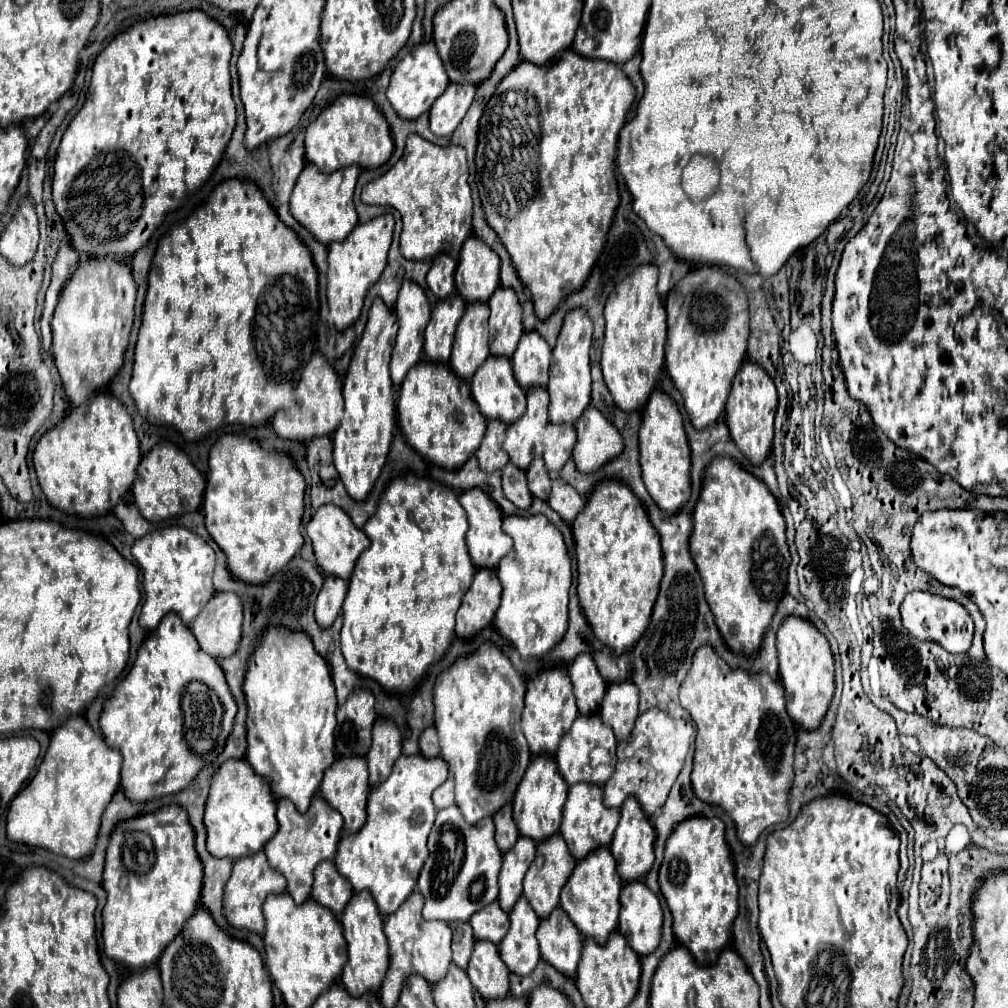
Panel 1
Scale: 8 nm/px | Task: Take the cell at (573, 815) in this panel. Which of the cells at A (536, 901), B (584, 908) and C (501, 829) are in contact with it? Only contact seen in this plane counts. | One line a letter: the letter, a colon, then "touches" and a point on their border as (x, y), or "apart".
A: touches (567, 846)
B: touches (591, 851)
C: apart

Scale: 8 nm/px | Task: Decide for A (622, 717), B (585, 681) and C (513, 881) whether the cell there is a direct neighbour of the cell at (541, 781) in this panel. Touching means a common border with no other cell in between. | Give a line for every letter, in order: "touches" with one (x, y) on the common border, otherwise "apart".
A: apart
B: apart
C: touches (528, 837)

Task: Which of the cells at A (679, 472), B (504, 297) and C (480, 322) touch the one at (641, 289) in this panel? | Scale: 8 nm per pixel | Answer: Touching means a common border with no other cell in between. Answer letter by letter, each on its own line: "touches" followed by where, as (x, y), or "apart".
A: touches (648, 397)
B: apart
C: apart

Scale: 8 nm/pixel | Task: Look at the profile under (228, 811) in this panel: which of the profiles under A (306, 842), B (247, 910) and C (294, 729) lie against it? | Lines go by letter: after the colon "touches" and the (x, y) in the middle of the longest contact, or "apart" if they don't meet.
A: touches (267, 841)
B: touches (247, 856)
C: touches (261, 777)

